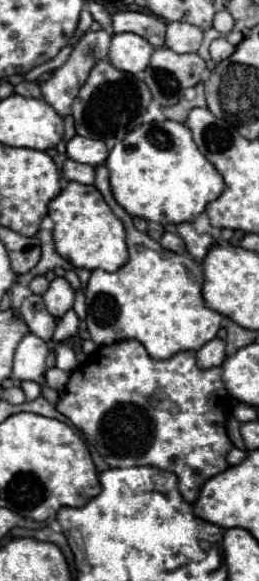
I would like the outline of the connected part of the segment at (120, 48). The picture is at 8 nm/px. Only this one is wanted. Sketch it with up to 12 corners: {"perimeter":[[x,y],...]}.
{"perimeter":[[113,34],[109,62],[139,74],[153,46],[137,34]]}

